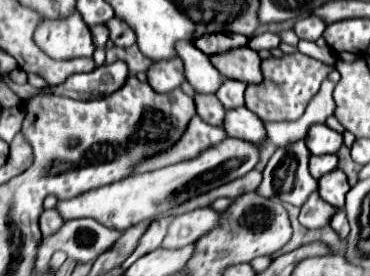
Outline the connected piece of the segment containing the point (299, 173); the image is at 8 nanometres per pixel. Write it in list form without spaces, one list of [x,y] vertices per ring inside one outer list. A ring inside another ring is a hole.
[[[302,141],[284,149],[276,149],[264,169],[264,181],[258,193],[264,197],[278,197],[280,201],[300,207],[316,189],[318,181],[308,171],[310,151]]]

